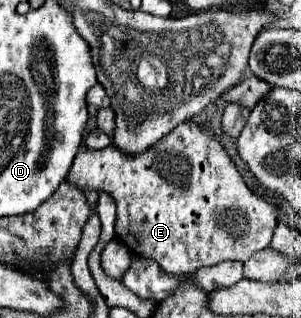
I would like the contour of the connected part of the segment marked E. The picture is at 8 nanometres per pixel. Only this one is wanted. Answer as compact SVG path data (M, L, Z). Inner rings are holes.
M192 120L178 124L172 132L162 136L156 146L140 154L124 154L116 144L102 150L80 148L66 182L82 192L102 190L110 194L116 202L118 240L122 240L134 256L150 258L158 262L166 274L174 276L190 276L200 268L214 266L224 260L246 262L254 252L272 242L272 234L278 224L278 208L256 196L244 184L240 172L226 154L224 144L210 130L210 126Z

